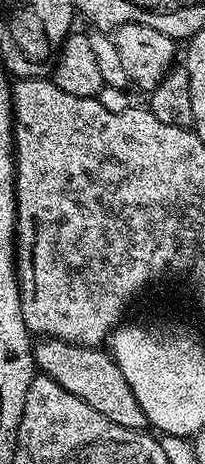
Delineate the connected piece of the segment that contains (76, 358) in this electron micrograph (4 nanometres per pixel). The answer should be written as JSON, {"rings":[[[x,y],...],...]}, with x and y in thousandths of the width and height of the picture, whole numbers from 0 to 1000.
{"rings":[[[220,726],[161,744],[161,776],[210,808],[249,813],[312,841],[337,841],[361,858],[400,858],[420,875],[459,875],[498,901],[537,901],[537,909],[659,931],[722,914],[712,892],[693,892],[673,875],[673,858],[654,858],[654,841],[634,841],[634,823],[615,823],[595,797],[576,797],[561,776],[502,748],[429,750],[415,741]]]}

